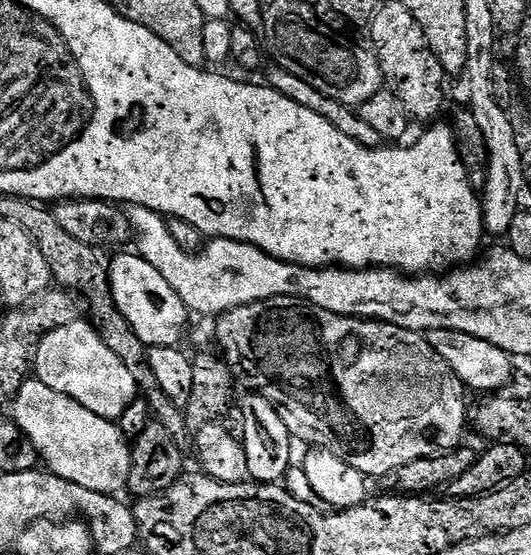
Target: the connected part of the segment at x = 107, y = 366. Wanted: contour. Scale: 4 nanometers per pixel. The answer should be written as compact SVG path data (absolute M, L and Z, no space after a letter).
M84 319L70 324L60 324L55 330L51 330L51 334L47 334L43 338L43 342L39 342L35 376L36 379L43 382L43 386L51 386L51 390L79 402L79 406L91 410L91 414L99 414L99 418L114 422L121 419L121 415L127 410L129 404L139 396L135 378L131 378L131 370L127 370L127 366L123 366L123 362L119 362L119 358L113 351L107 350L107 346L96 328Z

